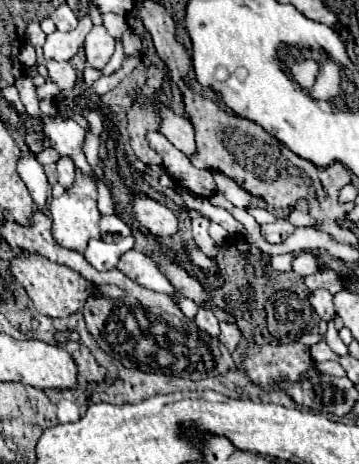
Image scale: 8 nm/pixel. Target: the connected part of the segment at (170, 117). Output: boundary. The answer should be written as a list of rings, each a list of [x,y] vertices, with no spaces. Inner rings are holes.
[[[162,107],[162,127],[160,133],[168,137],[168,141],[178,147],[182,153],[192,157],[196,153],[196,143],[194,143],[194,127],[188,117],[178,117],[174,115],[172,109]]]

